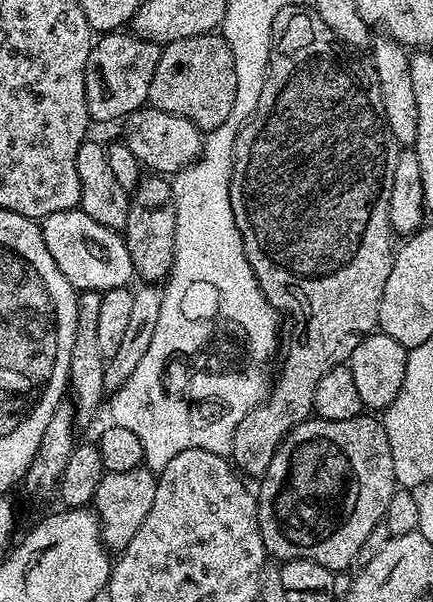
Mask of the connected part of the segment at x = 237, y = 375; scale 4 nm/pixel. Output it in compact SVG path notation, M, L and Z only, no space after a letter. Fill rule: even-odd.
M254 53L254 57L256 57L256 65L235 63L236 95L228 119L205 136L202 154L193 163L187 165L183 171L179 171L173 176L172 186L174 189L174 208L176 209L174 267L170 270L164 283L160 317L156 320L156 333L152 337L152 345L148 345L148 353L144 353L144 357L140 357L140 365L136 365L136 369L132 369L132 377L128 377L122 388L113 392L111 398L114 399L110 403L112 423L136 433L136 437L142 445L145 466L155 473L162 471L164 465L168 465L168 461L172 461L172 457L176 457L176 453L184 453L184 449L208 449L219 453L229 453L232 449L232 437L236 433L236 425L240 425L240 421L244 421L244 417L252 407L256 407L265 401L272 386L269 359L274 354L277 356L280 351L280 339L278 343L278 319L280 320L280 315L273 305L266 300L262 290L258 288L254 271L248 265L248 257L244 253L242 234L240 229L236 229L236 221L232 213L232 201L230 200L230 168L234 162L234 143L238 140L238 133L242 130L248 117L253 116L254 110L258 108L260 93L264 93L264 81L270 68L270 53Z

